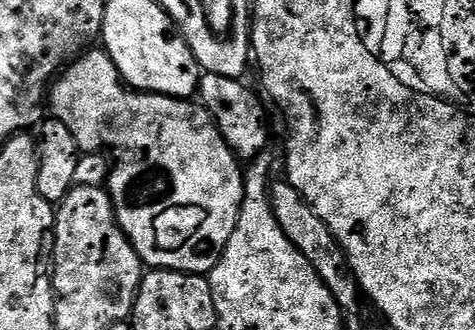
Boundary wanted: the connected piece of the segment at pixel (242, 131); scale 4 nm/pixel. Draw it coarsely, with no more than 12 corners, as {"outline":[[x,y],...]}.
{"outline":[[202,72],[196,96],[234,155],[267,151],[261,102],[242,80]]}

